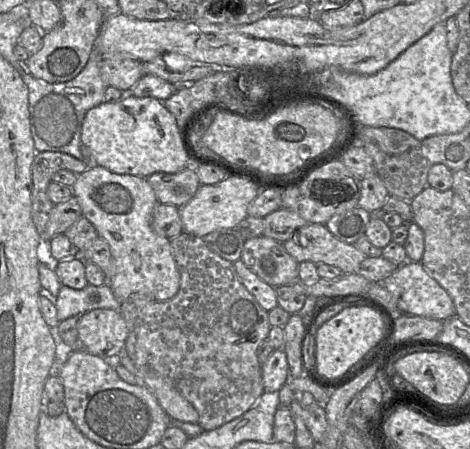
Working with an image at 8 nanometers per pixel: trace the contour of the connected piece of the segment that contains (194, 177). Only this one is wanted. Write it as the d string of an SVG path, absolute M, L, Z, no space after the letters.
M192 164L175 174L157 172L146 179L154 189L159 203L176 207L188 203L201 186L196 166Z

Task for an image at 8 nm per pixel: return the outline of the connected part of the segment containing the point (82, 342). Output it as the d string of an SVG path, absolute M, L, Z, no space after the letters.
M94 309L78 322L79 345L94 356L118 358L124 351L128 328L120 312Z

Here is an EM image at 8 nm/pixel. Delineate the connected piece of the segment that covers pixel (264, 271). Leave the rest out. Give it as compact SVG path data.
M261 235L244 242L240 260L260 279L273 287L279 287L298 281L299 263L286 251L283 242Z

